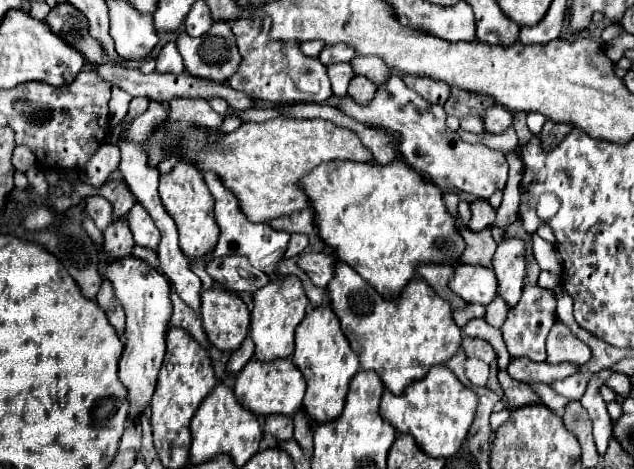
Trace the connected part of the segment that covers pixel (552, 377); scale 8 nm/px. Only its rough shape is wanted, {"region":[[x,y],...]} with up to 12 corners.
{"region":[[511,359],[507,373],[527,385],[565,379],[573,363]]}

